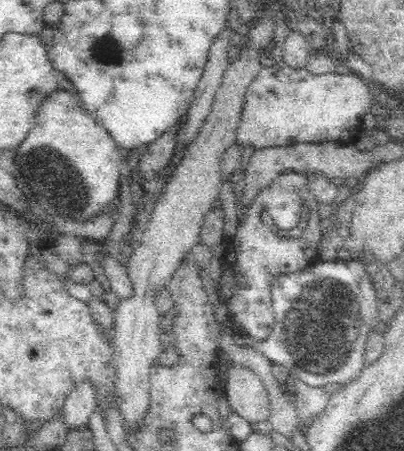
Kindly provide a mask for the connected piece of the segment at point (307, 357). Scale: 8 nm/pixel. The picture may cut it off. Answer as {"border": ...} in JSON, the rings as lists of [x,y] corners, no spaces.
{"border":[[[351,260],[322,261],[308,268],[293,271],[270,271],[264,268],[264,277],[268,281],[268,296],[273,308],[273,329],[264,340],[254,340],[240,330],[235,331],[233,339],[238,346],[254,346],[273,361],[286,366],[306,384],[312,387],[323,386],[328,382],[346,383],[354,379],[365,366],[367,332],[376,324],[379,312],[372,283],[362,268],[363,262]]]}

